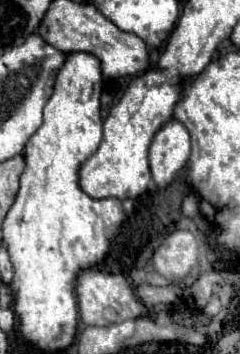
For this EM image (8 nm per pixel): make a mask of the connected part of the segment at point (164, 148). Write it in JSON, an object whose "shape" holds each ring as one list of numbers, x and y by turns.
{"shape":[[175,118,167,120,155,134,149,148,149,166,157,186,167,186,175,178,189,160,189,150,191,144,187,128]]}

